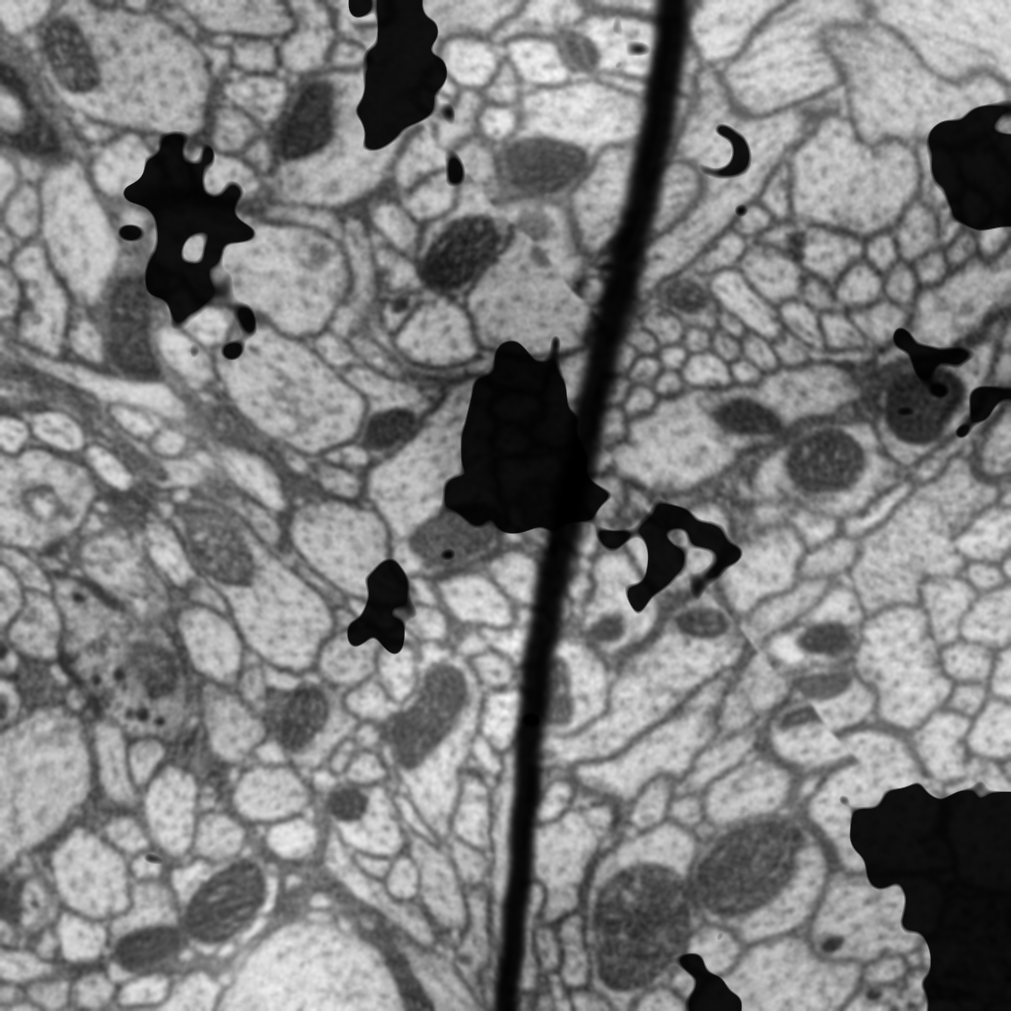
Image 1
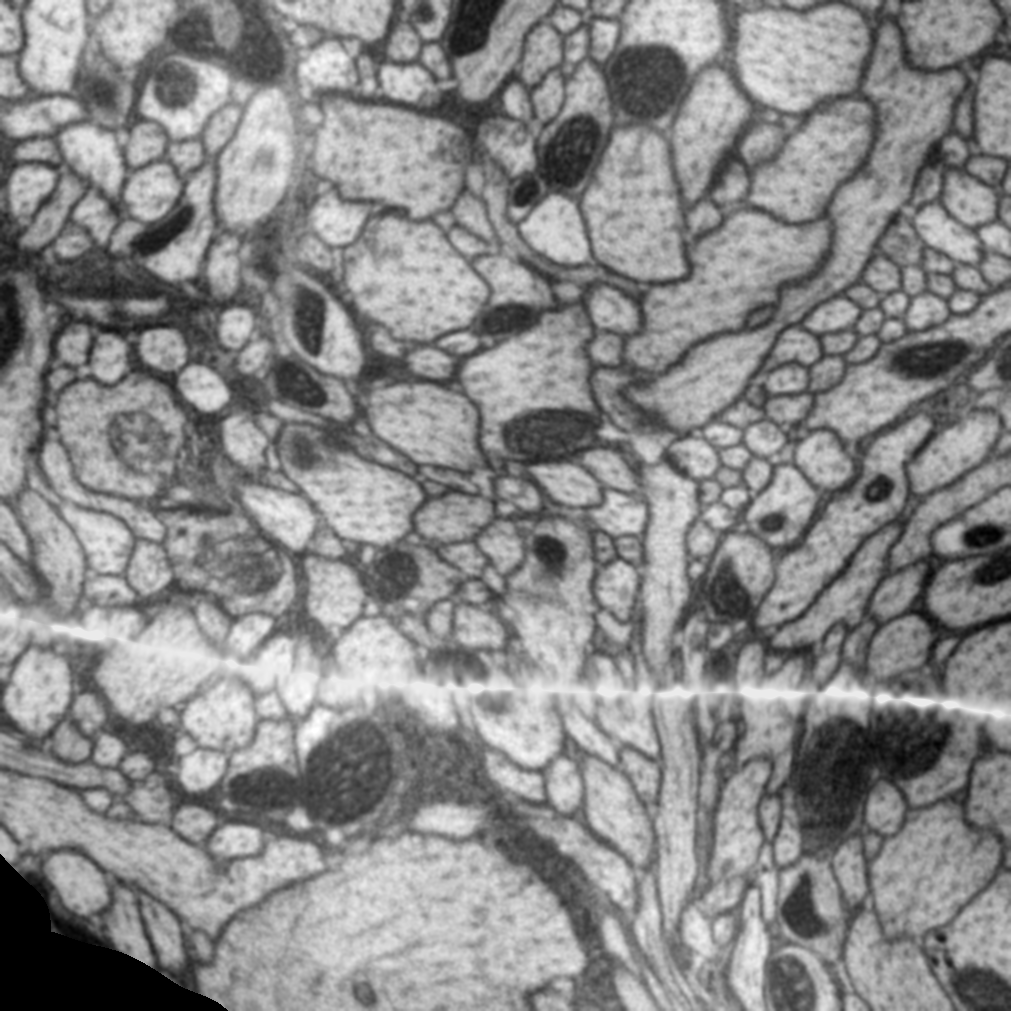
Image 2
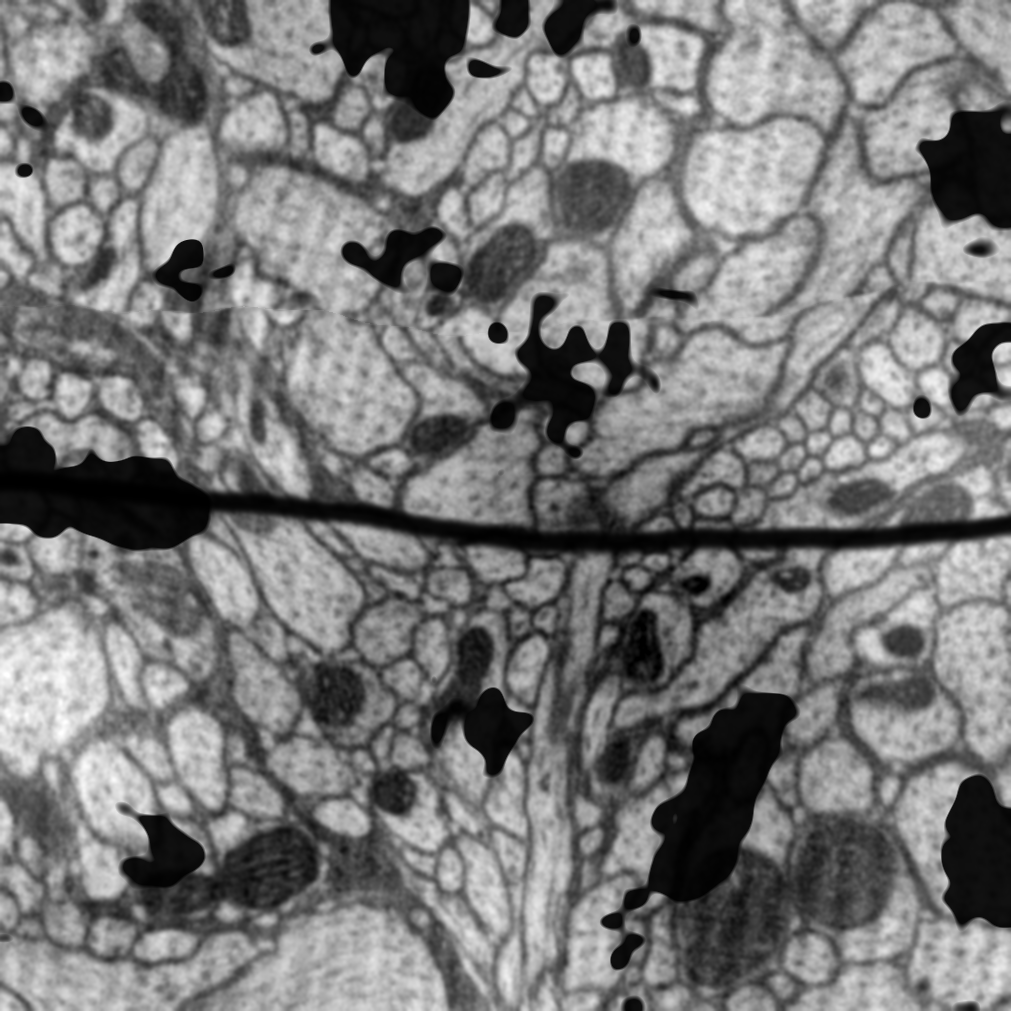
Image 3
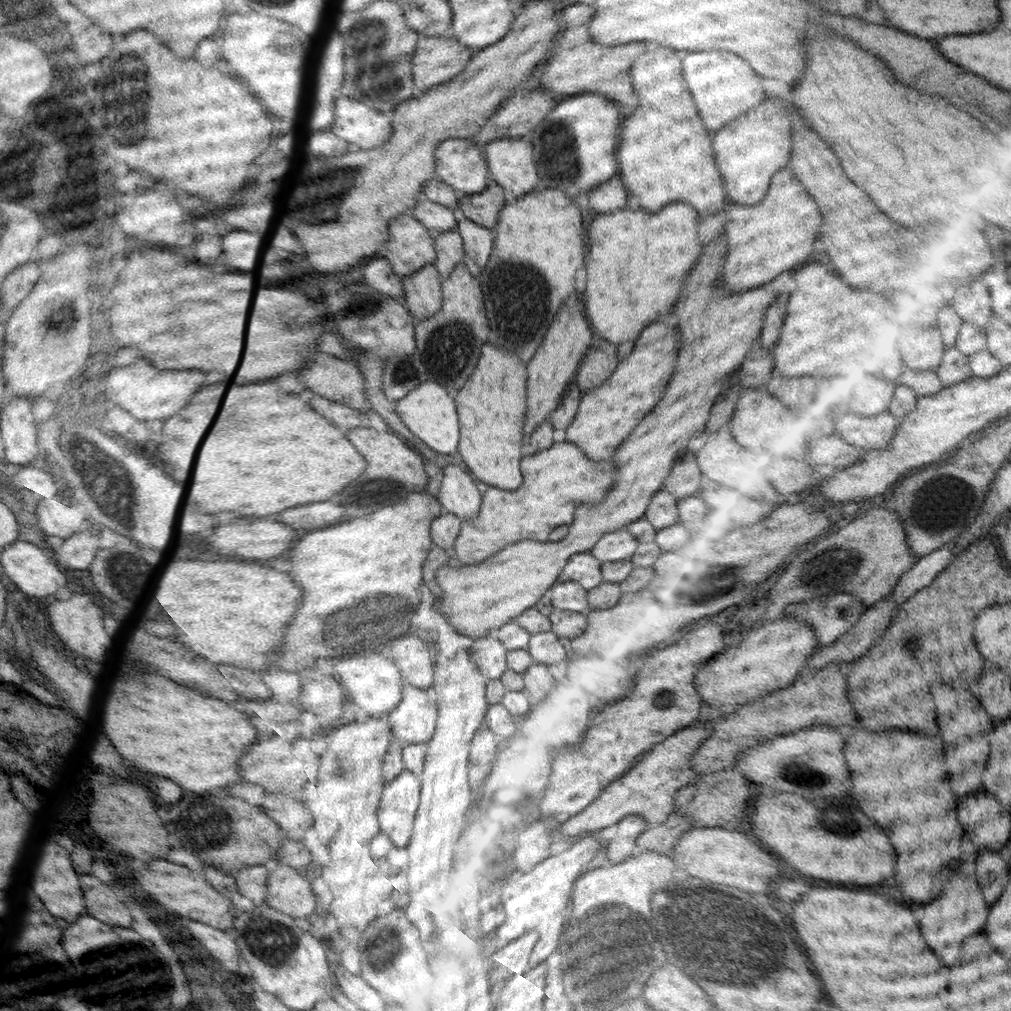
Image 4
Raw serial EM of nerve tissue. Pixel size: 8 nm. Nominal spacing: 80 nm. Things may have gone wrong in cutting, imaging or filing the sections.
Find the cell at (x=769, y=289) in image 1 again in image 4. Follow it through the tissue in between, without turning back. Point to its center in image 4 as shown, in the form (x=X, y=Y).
(x=759, y=423)

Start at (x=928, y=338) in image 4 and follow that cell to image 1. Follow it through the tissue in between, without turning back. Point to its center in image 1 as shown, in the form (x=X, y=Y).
(x=916, y=232)

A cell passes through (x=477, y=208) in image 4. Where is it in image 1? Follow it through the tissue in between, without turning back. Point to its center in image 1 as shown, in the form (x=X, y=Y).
(x=506, y=91)

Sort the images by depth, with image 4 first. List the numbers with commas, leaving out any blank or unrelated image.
4, 2, 3, 1

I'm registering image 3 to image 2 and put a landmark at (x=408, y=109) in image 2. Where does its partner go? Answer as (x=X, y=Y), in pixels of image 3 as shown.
(x=338, y=182)

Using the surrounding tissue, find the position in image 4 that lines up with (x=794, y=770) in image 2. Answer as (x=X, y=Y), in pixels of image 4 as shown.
(x=554, y=950)

